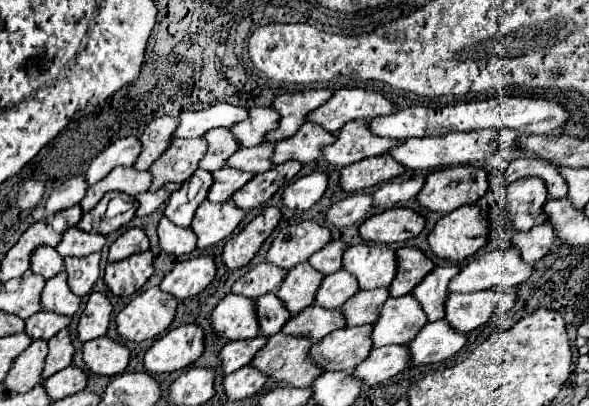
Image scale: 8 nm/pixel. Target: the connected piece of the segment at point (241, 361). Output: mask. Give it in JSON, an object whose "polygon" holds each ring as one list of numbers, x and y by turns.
{"polygon":[[257,335,253,339,245,339,245,341,229,341,219,353,225,375,249,365,251,359,255,357,255,353,267,343,267,339,269,337,265,337,265,335]]}

